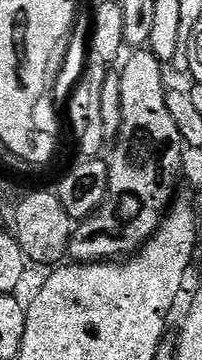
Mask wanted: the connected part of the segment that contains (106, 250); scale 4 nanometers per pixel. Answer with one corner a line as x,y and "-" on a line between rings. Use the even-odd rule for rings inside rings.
136,50
131,55
119,69
122,126
114,138
112,157
106,160
108,193
92,215
75,225
68,240
68,256
82,264
112,262
139,252
159,230
178,196
176,187
186,145
174,118
170,118
170,110
166,110
166,68
153,52

